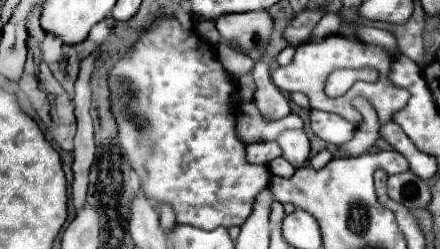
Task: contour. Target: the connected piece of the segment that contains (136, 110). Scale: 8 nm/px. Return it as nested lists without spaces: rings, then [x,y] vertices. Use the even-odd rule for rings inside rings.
[[[168,17],[168,21],[160,21],[156,29],[148,29],[132,45],[114,65],[108,83],[112,91],[112,113],[118,121],[118,143],[128,155],[132,169],[140,175],[144,195],[154,203],[170,203],[180,223],[202,229],[242,225],[252,213],[256,195],[268,185],[268,169],[246,163],[246,145],[234,129],[236,109],[230,101],[234,85],[226,69],[216,61],[212,45],[204,45],[194,31],[184,31],[174,17]],[[134,61],[140,67],[140,79],[134,79]]]

